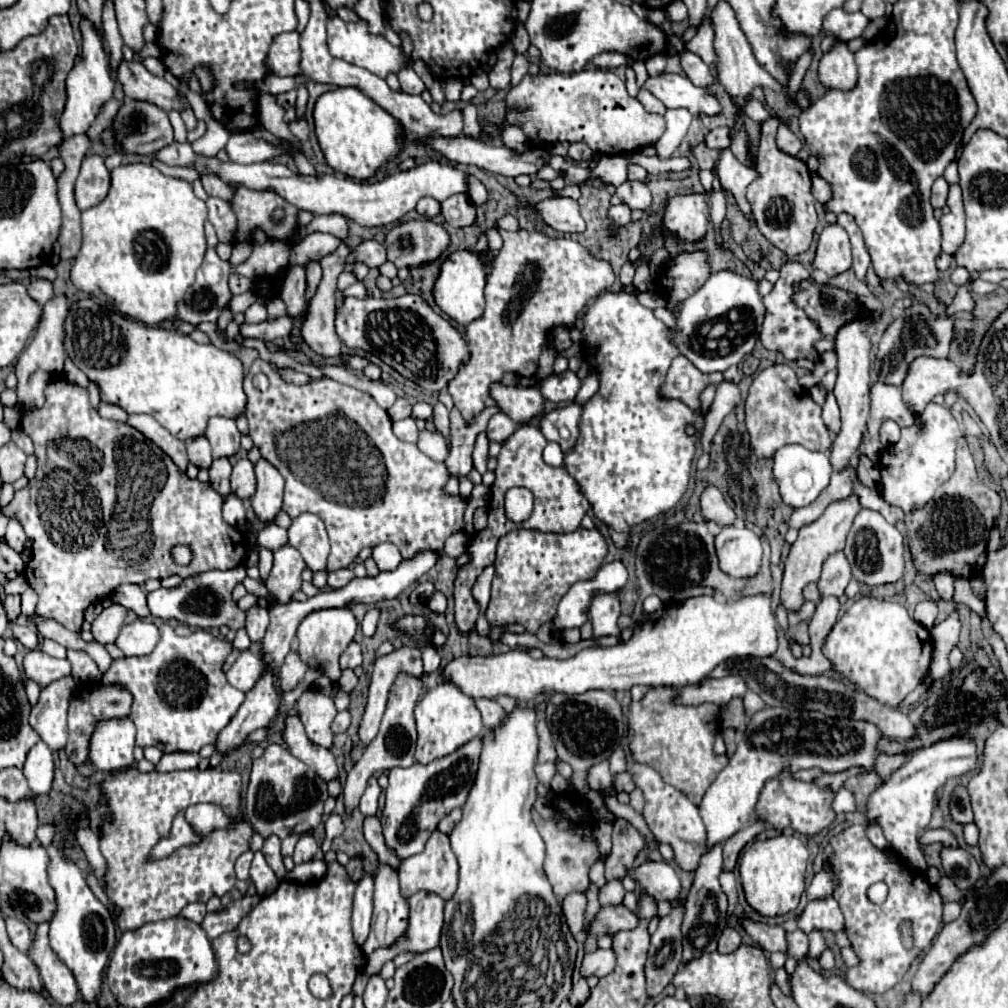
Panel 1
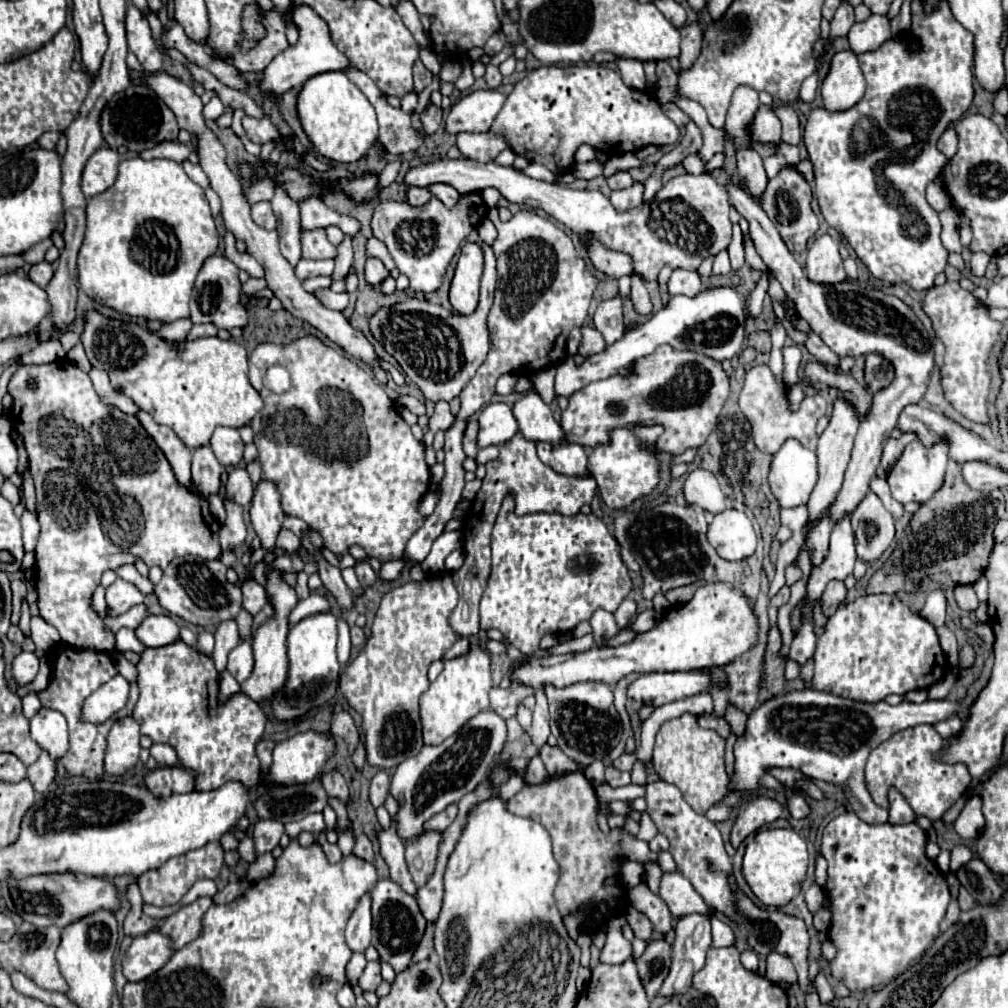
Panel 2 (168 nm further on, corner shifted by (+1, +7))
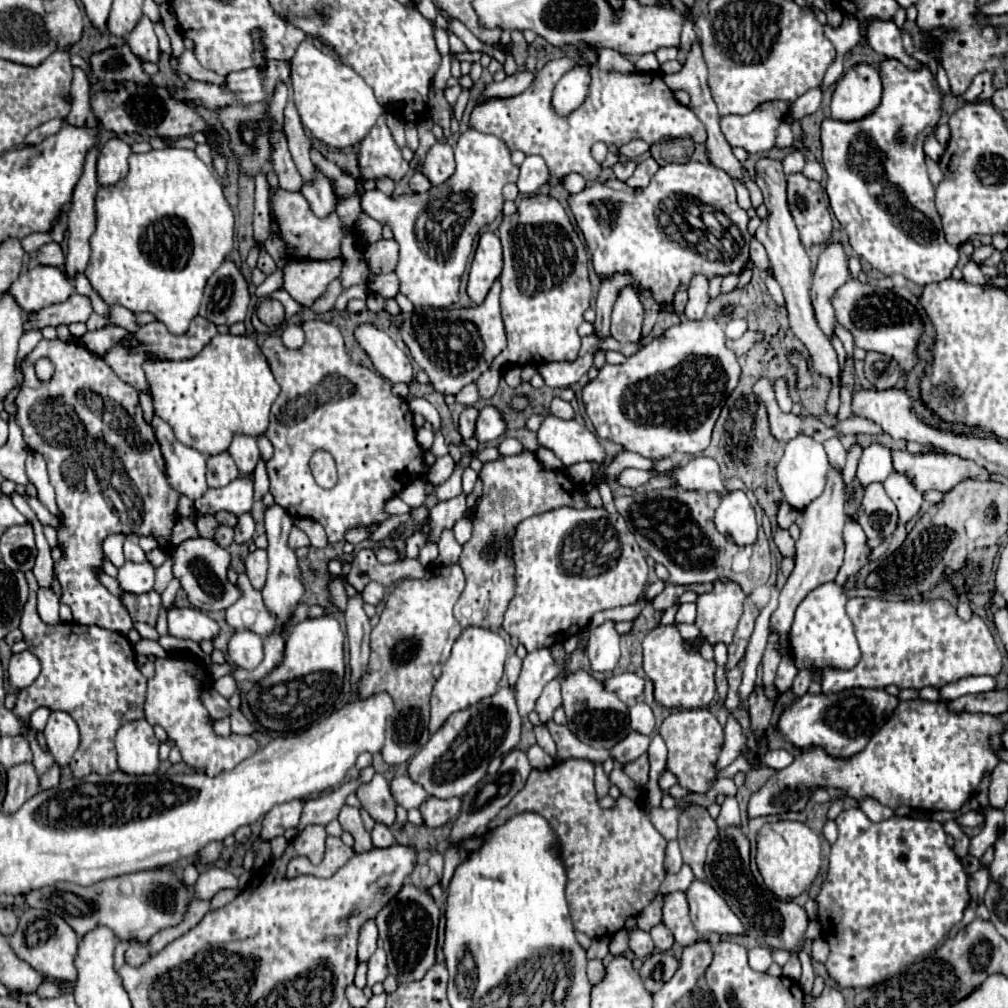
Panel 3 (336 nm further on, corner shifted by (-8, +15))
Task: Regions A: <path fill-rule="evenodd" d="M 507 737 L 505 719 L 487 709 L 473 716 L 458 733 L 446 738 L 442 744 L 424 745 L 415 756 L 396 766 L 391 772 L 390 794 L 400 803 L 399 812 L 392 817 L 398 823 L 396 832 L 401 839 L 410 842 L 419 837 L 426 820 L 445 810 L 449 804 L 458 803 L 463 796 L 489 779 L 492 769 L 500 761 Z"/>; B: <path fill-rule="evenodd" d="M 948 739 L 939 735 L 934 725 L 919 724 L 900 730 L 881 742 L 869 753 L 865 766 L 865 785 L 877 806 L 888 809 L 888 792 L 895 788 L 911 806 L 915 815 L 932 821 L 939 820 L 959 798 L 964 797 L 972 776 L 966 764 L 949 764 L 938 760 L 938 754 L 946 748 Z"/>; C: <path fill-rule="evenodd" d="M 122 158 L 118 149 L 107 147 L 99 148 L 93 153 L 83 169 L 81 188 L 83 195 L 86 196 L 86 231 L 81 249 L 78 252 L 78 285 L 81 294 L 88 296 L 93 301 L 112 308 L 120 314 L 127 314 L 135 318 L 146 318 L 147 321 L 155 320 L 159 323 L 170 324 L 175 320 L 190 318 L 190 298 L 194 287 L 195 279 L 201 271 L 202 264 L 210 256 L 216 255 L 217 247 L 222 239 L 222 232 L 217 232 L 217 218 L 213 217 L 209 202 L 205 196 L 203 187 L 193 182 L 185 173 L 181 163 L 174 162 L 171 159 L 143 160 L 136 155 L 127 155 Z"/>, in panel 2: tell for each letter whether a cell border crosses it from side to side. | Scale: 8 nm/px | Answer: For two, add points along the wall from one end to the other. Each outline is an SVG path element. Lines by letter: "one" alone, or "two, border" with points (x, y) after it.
A: one
B: one
C: two, border (121, 157), (117, 166), (116, 178), (112, 184), (100, 193), (86, 197)

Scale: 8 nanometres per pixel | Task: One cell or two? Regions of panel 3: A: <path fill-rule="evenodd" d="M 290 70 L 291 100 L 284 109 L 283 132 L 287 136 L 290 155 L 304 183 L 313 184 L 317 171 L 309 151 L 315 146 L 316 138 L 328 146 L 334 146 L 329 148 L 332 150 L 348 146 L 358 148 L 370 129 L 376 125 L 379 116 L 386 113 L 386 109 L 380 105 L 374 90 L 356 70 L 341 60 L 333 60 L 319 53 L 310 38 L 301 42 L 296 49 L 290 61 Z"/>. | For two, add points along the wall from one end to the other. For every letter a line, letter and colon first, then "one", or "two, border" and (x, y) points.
A: two, border (291, 99), (301, 124), (314, 140)

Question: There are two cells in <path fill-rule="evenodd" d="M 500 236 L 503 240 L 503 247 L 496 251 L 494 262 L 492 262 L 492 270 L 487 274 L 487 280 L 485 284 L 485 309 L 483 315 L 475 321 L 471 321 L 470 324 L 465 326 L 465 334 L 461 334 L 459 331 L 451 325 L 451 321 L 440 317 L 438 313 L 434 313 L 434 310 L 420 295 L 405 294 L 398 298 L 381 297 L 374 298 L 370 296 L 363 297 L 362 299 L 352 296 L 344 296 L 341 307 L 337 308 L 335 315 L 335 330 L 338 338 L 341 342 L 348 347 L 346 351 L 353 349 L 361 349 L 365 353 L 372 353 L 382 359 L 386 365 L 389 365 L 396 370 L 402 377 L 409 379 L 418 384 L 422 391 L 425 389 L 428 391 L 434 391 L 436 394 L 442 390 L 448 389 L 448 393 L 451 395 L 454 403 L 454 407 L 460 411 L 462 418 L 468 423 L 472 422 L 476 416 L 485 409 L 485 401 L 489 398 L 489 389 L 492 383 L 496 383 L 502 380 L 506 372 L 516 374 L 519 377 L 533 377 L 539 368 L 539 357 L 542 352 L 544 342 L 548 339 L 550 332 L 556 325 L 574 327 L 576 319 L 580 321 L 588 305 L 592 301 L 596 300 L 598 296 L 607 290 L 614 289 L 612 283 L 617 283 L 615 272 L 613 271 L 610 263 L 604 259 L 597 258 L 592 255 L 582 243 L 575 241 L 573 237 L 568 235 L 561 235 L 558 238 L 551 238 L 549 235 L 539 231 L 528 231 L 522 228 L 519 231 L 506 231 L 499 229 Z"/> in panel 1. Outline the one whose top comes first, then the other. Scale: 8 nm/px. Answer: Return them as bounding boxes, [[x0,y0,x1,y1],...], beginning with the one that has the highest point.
[[447,228,617,423],[335,294,470,394]]

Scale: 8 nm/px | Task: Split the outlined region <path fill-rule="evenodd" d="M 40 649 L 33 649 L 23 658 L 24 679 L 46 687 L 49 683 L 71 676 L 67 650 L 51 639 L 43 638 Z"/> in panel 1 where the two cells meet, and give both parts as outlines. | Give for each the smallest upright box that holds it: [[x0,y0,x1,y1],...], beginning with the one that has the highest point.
[[41,638,67,659],[23,649,71,687]]

